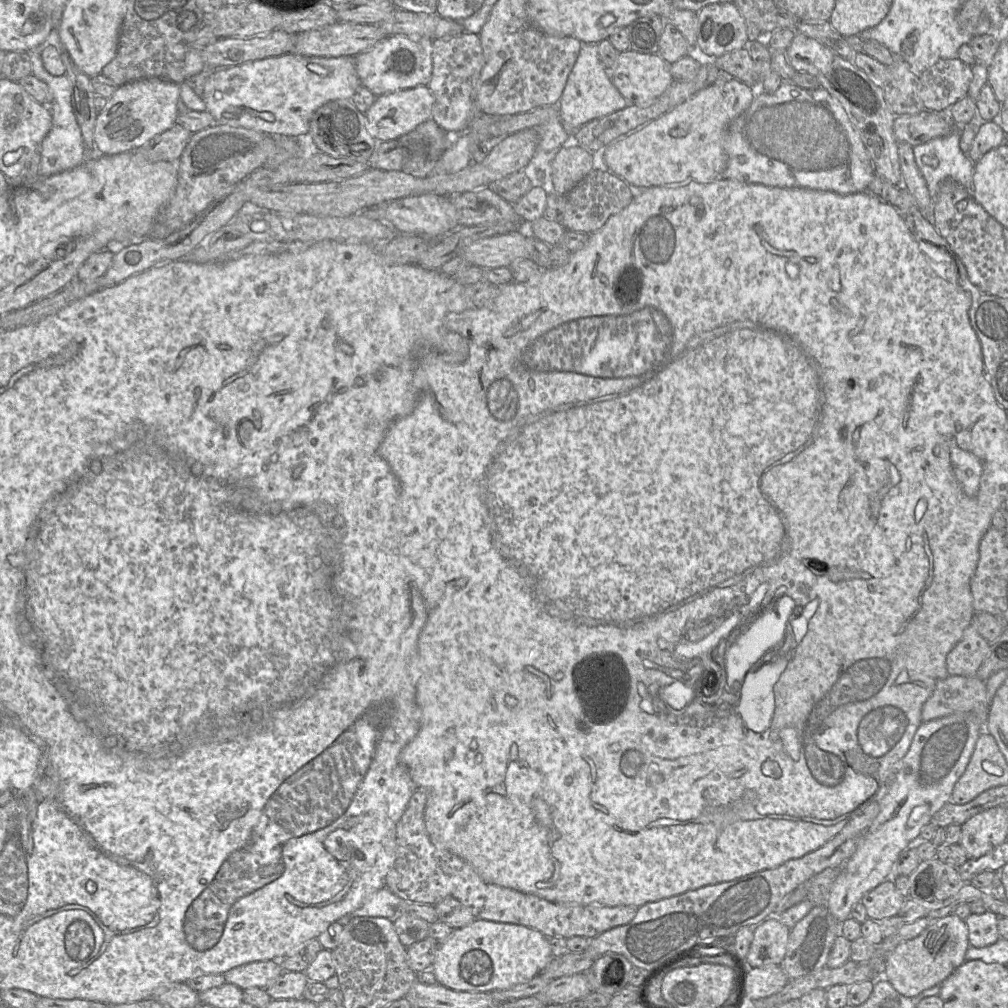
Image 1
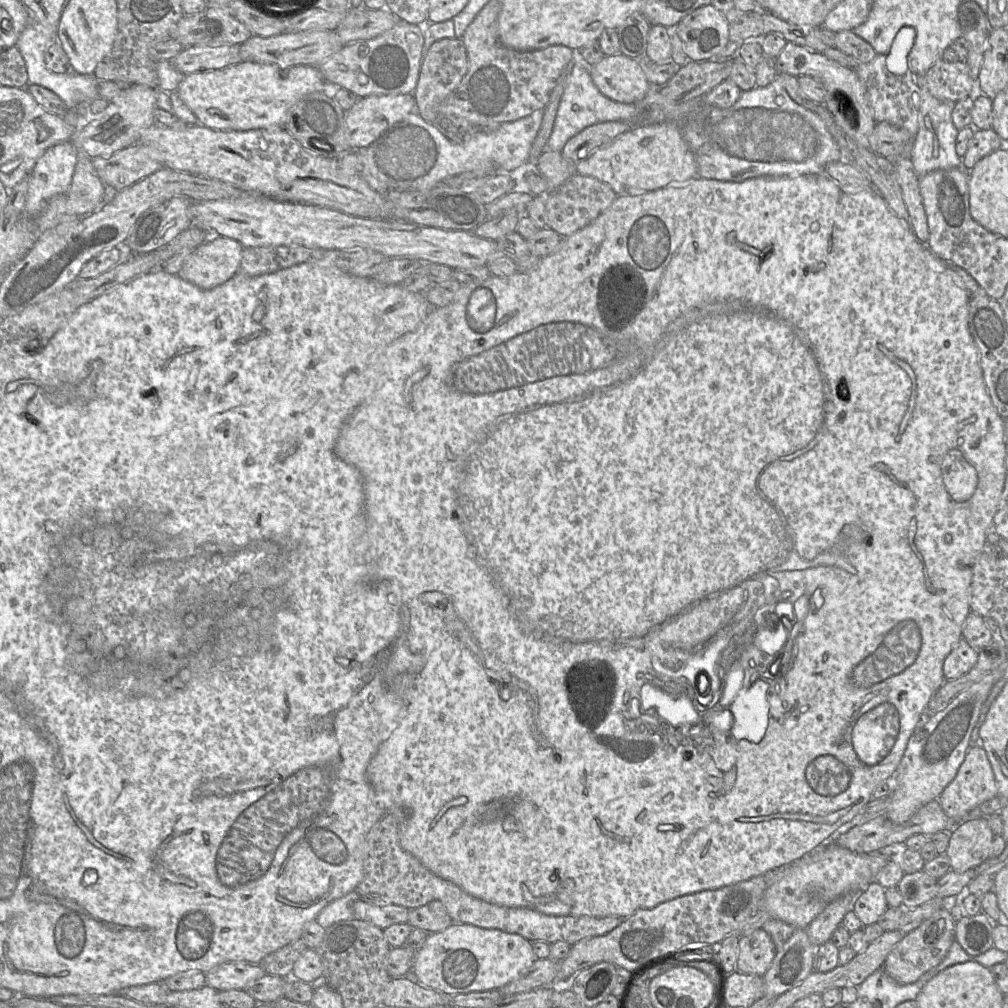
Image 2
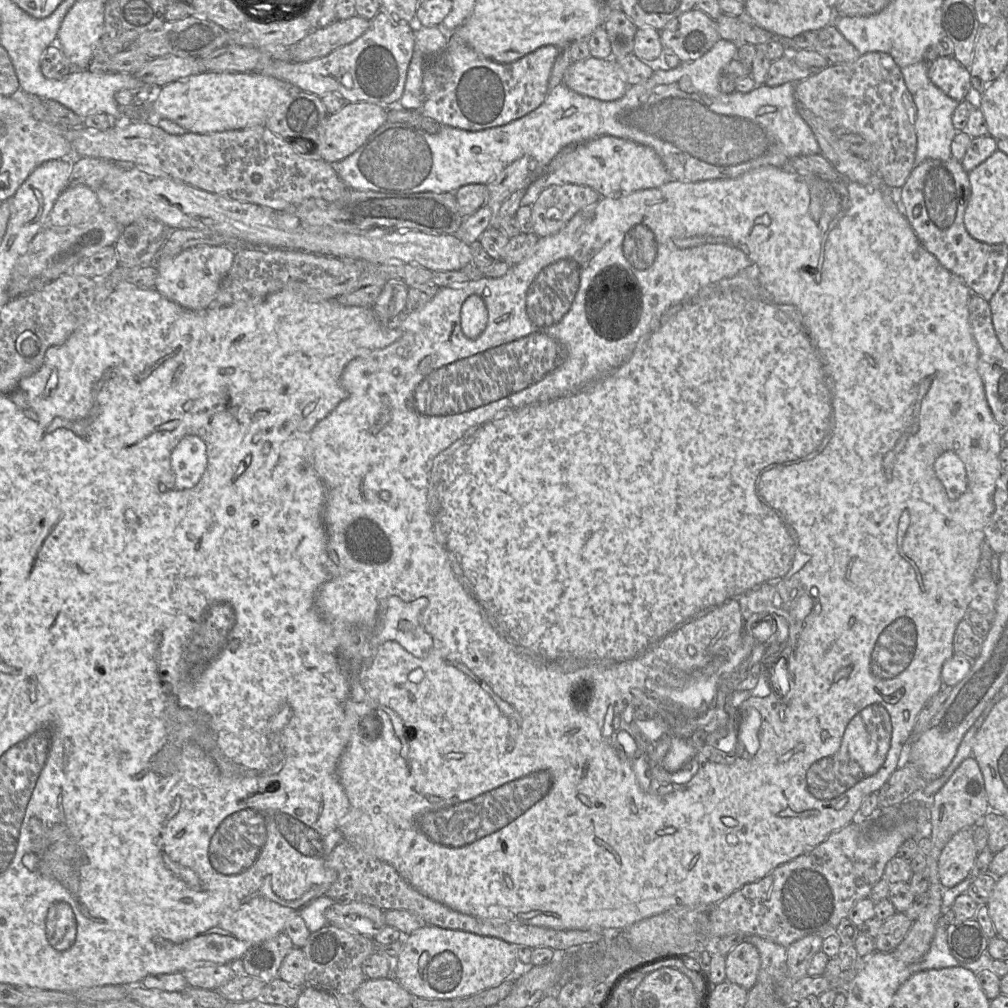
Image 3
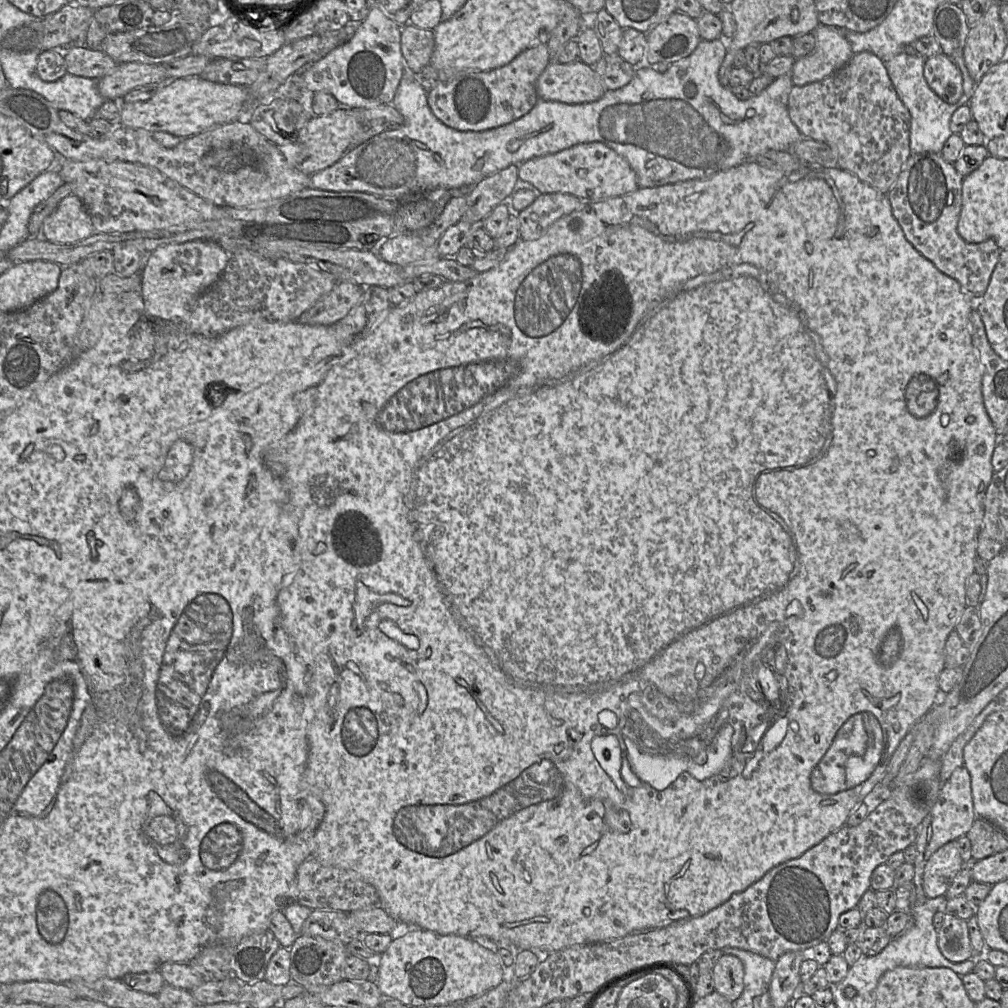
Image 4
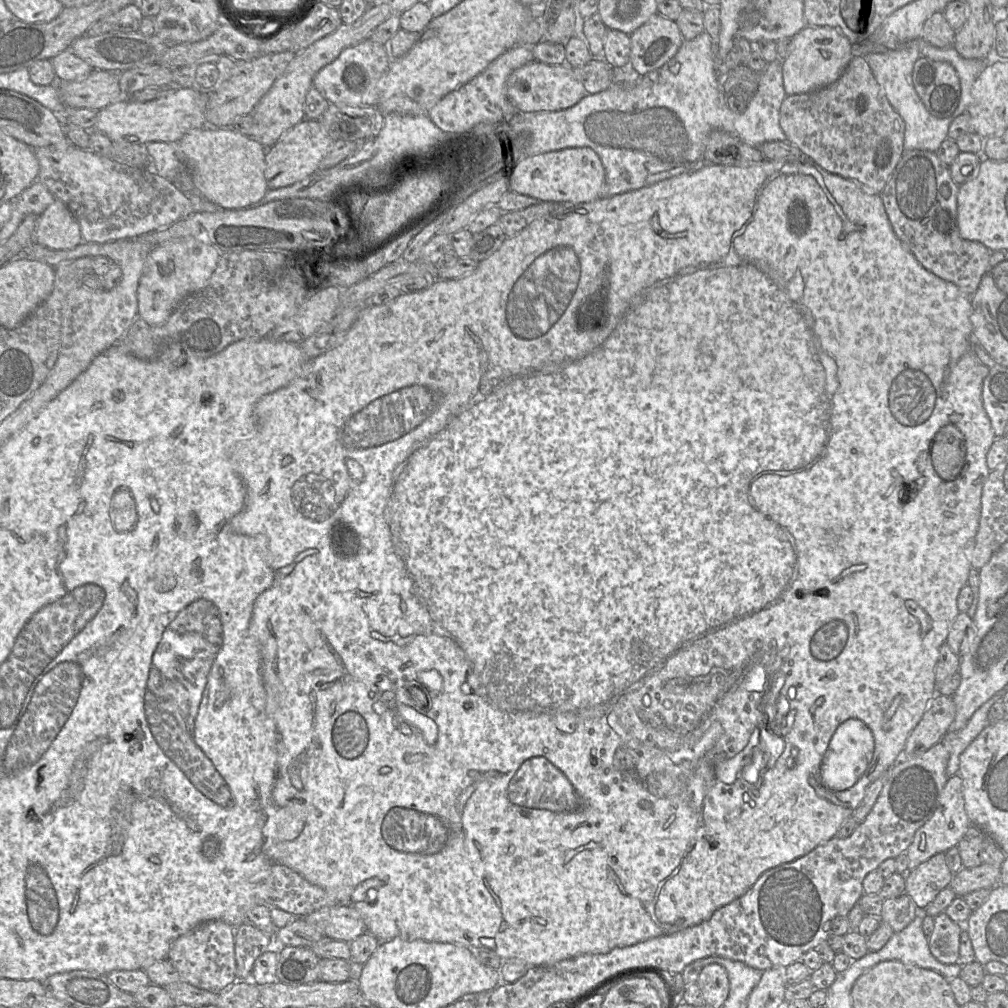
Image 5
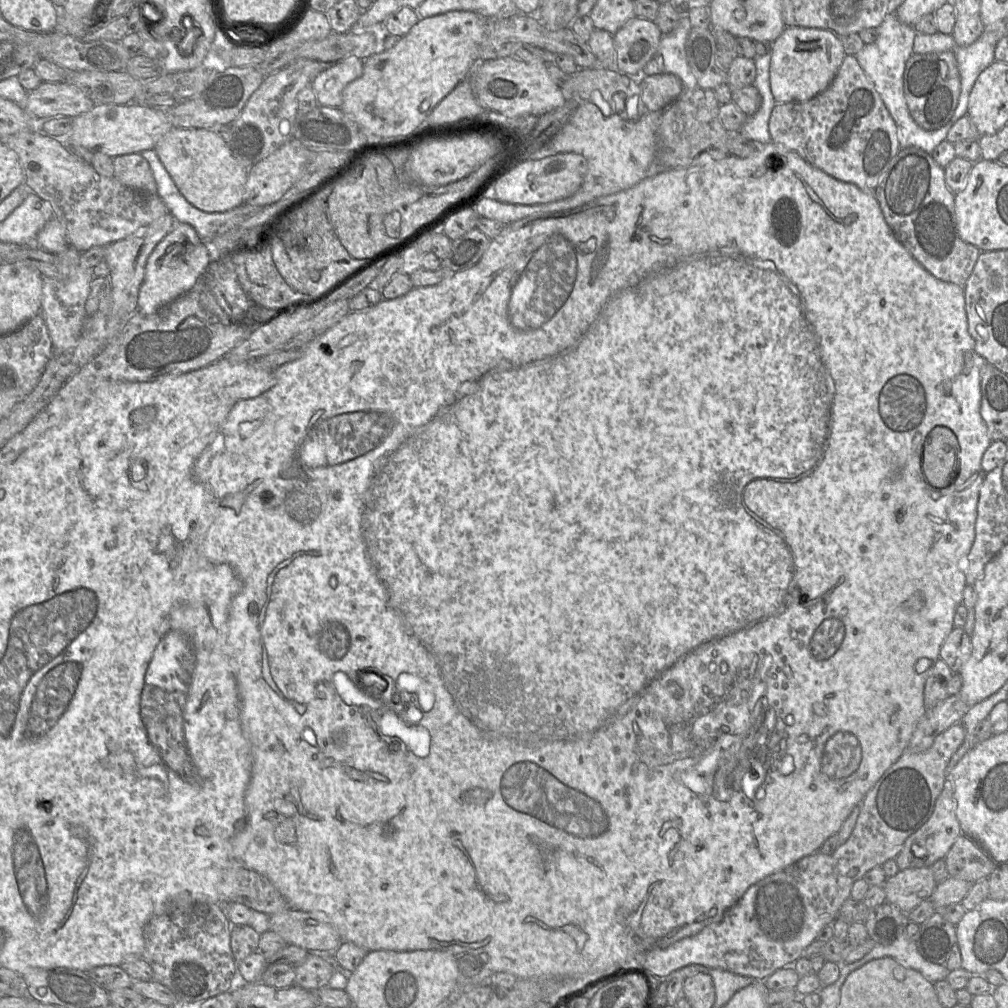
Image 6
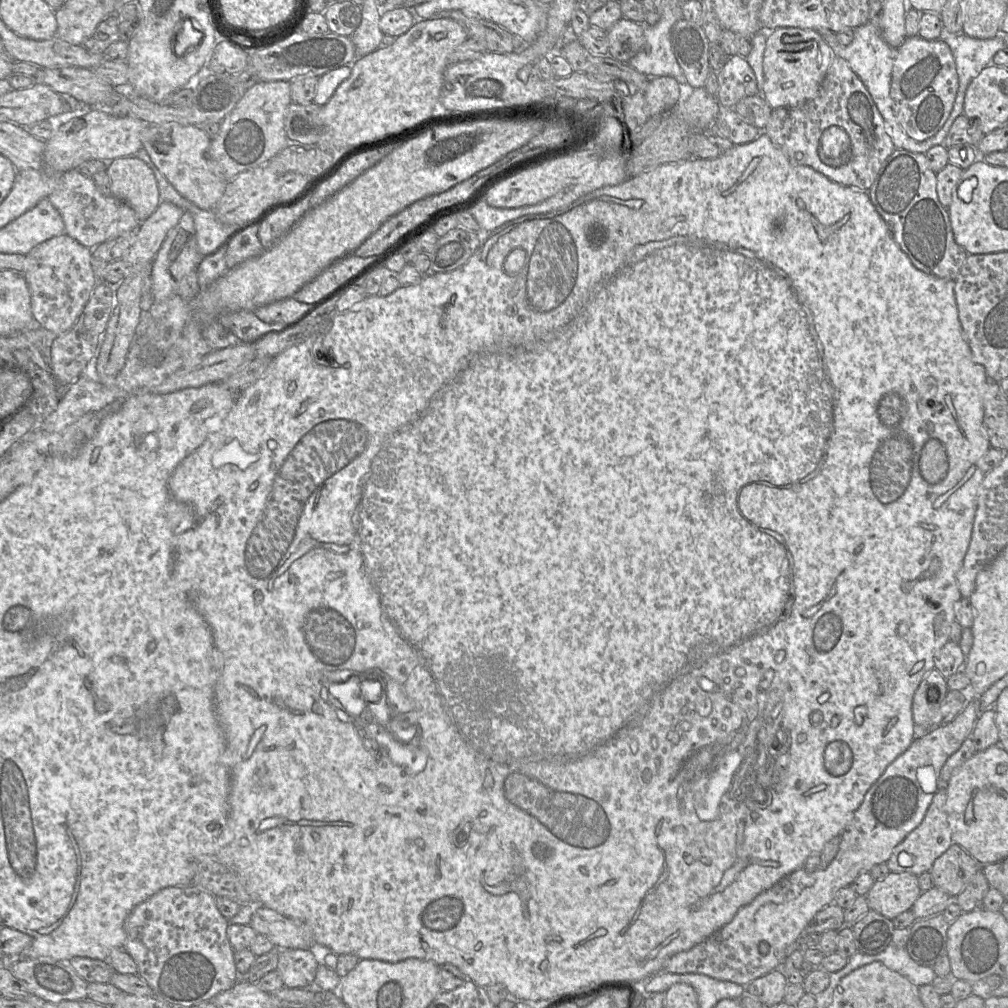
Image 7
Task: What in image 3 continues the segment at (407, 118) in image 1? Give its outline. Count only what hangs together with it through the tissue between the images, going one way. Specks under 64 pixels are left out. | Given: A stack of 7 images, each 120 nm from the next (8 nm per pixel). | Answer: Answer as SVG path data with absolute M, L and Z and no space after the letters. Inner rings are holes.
M369 102L347 103L340 111L329 115L320 129L320 157L322 160L335 164L355 152L368 137L387 121L388 108Z

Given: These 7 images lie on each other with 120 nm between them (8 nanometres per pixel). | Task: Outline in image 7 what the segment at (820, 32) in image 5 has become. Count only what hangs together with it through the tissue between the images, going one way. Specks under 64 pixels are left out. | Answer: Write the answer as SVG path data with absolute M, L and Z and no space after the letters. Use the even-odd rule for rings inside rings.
M777 28L767 32L763 69L765 82L761 94L772 109L797 107L813 99L833 60L832 49L819 31L802 28Z

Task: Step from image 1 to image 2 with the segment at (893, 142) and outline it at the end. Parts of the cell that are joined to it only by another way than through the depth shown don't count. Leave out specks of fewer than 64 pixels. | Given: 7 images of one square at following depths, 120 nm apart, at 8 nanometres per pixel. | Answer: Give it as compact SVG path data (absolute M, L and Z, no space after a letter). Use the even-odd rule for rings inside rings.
M788 42L776 57L777 75L781 73L792 76L811 76L819 80L826 91L824 105L829 110L838 127L858 145L869 147L869 136L876 121L870 105L866 87L856 72L838 62L827 58L823 53L811 51L805 47Z

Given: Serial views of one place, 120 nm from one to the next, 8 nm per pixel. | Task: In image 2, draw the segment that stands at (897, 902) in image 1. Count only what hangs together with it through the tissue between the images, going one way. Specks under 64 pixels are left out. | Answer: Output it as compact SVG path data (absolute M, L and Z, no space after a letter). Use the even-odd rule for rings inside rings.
M873 881L856 896L853 911L864 926L878 922L889 908L885 893L886 888Z

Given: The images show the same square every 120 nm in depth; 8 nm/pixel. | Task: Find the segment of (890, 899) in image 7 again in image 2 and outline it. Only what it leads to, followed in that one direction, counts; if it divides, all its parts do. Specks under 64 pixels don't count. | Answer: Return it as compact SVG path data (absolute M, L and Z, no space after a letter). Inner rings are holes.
M987 817L970 820L954 828L949 845L945 853L950 859L951 869L957 872L964 872L973 869L992 857L993 842L995 834L990 828Z

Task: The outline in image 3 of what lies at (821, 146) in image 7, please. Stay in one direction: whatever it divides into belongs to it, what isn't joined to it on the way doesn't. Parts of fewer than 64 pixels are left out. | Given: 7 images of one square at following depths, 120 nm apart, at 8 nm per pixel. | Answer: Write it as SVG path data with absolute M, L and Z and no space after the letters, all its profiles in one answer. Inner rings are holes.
M869 52L848 63L829 64L795 85L795 101L824 119L838 135L854 132L870 145L867 161L890 191L898 191L914 168L916 106L901 68L885 53Z

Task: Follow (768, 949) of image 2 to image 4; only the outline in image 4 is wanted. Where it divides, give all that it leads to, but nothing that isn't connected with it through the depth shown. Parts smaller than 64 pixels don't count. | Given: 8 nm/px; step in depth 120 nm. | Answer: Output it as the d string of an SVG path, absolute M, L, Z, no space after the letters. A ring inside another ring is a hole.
M723 955L712 969L715 991L734 1002L744 989L744 965L735 955Z

